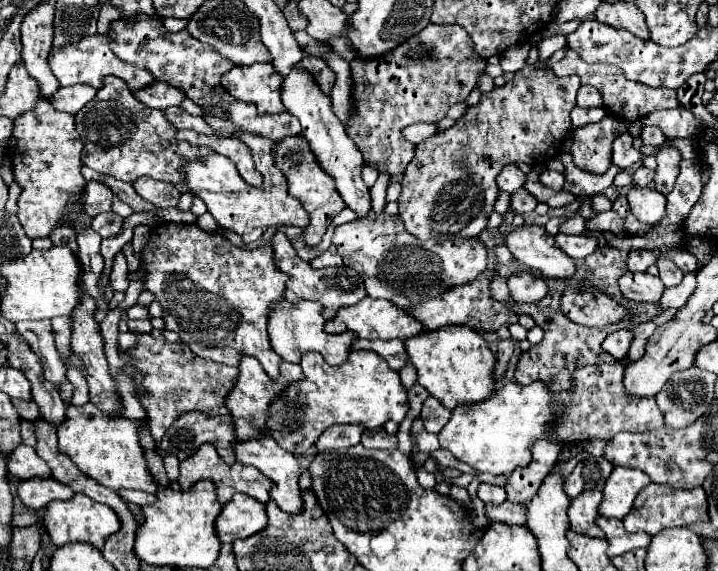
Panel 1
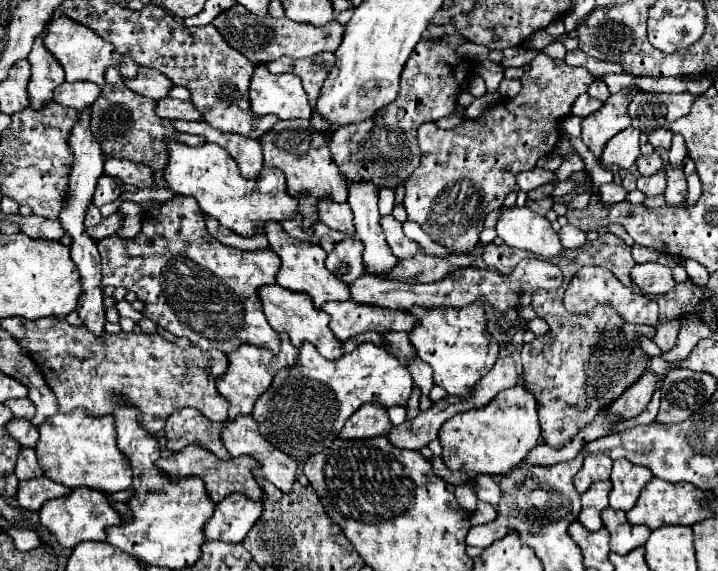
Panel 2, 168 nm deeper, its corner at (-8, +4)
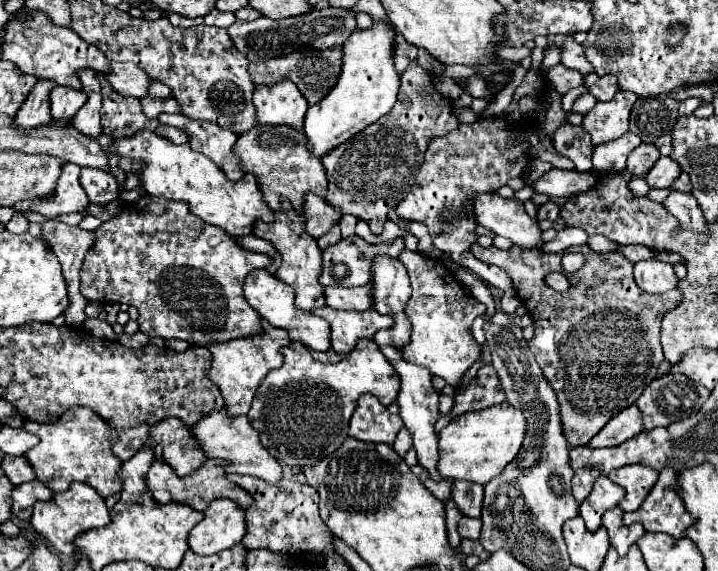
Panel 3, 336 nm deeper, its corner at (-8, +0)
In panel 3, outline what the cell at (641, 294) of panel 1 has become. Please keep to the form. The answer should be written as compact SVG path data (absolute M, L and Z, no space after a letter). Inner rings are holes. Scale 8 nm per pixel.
M658 259L640 261L634 265L636 285L646 293L666 293L678 287L678 277L672 271L670 263L662 263Z

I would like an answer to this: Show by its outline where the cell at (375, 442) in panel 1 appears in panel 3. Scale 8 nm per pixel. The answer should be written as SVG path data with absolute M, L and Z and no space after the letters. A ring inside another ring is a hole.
M486 363L484 367L478 369L476 377L462 391L454 395L454 405L446 417L456 419L468 411L488 409L504 401L506 401L506 393L500 387L500 377L496 369L490 363Z

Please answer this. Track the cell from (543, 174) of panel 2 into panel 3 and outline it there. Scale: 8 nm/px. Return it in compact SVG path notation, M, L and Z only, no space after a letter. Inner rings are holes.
M550 169L538 181L532 183L534 193L544 193L550 197L570 197L574 193L586 191L596 183L596 177L580 171L562 171Z

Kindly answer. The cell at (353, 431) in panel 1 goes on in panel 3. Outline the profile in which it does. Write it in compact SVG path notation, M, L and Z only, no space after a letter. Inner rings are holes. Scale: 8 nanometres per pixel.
M366 395L360 397L348 433L360 441L392 445L400 427L402 419L398 415L392 415L384 405L380 405L380 401L376 401L376 397Z

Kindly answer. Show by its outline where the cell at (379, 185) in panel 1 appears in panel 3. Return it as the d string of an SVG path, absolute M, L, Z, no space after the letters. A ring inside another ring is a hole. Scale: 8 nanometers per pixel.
M404 249L398 259L408 269L412 283L412 297L406 305L406 315L412 323L412 339L402 351L404 359L428 367L432 375L456 387L462 383L468 369L482 357L482 347L472 337L470 327L476 317L486 313L486 305L464 293L460 281L438 259L410 249Z

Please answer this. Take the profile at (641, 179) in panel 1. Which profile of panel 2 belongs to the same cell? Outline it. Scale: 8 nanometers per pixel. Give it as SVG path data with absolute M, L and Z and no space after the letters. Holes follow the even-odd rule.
M654 151L650 155L640 155L636 159L636 169L644 177L648 177L648 173L656 173L658 169L662 169L662 165L664 165L664 161L662 161L662 157L660 157L658 151Z

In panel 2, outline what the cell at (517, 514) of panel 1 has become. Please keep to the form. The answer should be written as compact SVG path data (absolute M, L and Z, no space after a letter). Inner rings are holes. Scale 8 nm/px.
M478 503L478 509L474 511L474 515L470 517L470 525L482 525L482 523L490 523L492 519L496 519L496 509L488 503Z

